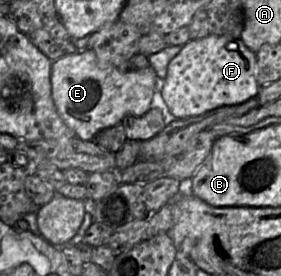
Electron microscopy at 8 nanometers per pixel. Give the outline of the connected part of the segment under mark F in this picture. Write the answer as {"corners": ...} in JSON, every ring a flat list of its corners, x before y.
{"corners":[[209,35,182,46,168,64,160,92,172,117,185,119,219,107,244,103,255,98,260,87,256,80,256,54,241,38]]}

